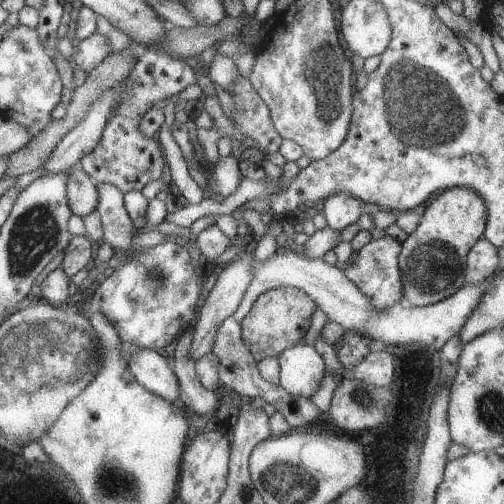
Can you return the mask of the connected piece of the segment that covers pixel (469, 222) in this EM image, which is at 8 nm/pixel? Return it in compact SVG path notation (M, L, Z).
M449 188L435 198L420 216L417 228L400 243L401 250L397 257L403 282L400 305L432 305L461 289L465 283L466 254L477 240L483 238L485 222L487 206L471 188Z

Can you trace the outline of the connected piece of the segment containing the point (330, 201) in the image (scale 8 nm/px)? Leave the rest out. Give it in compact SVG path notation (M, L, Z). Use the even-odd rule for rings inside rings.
M337 193L327 196L317 207L319 207L326 220L326 226L331 230L340 232L349 224L355 223L361 214L360 206L363 202L353 198L351 194Z

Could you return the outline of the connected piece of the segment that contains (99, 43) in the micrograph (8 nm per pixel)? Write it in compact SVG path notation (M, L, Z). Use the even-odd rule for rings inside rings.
M93 33L87 38L79 40L76 53L72 52L69 61L73 68L77 67L79 70L88 73L109 53L111 53L111 48L109 48L107 38Z

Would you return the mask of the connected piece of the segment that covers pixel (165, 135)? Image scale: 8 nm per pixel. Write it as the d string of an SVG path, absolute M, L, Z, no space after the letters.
M170 95L167 98L169 99L167 105L162 108L163 124L161 124L157 132L157 141L159 141L167 160L172 189L180 195L182 200L187 201L189 204L197 204L197 202L203 200L201 187L189 176L182 152L170 133L171 124L174 121L174 106L178 95Z

